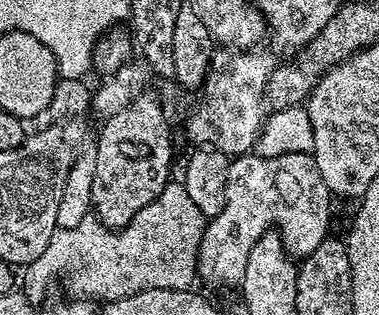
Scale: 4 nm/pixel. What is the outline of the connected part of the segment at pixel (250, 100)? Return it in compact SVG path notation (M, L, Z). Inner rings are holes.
M217 48L205 85L200 91L201 103L189 122L189 138L193 144L208 144L230 156L248 154L254 149L267 117L265 85L271 62L261 52L246 52L236 48Z

